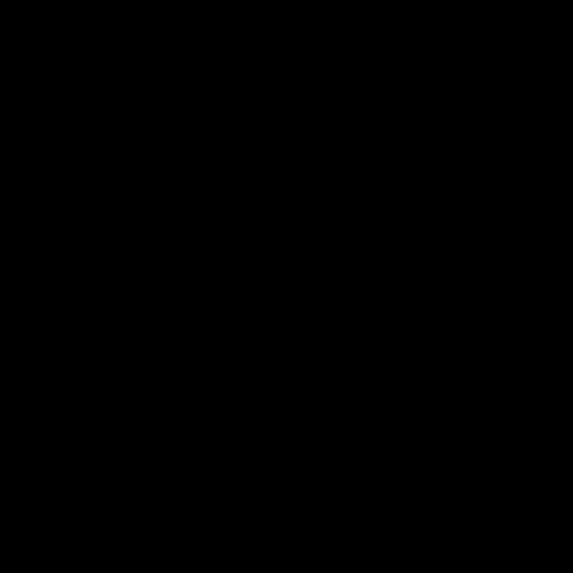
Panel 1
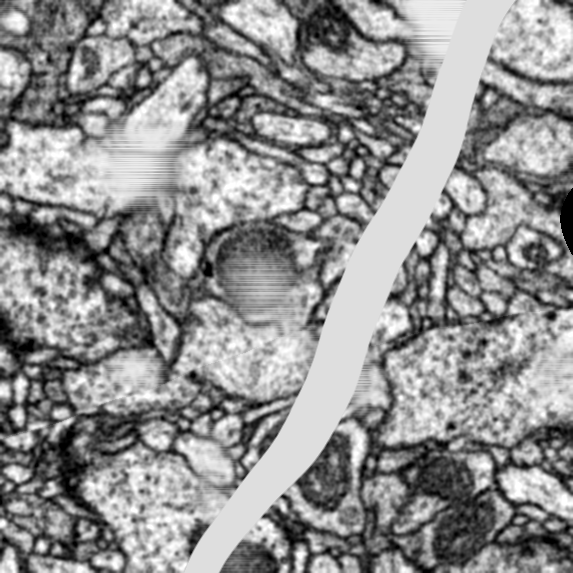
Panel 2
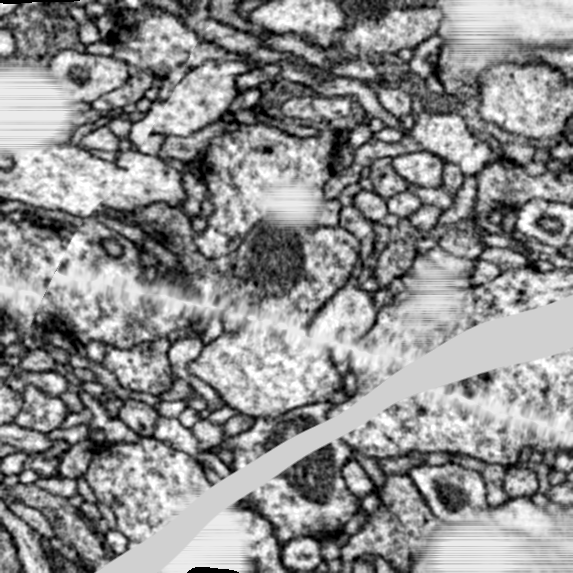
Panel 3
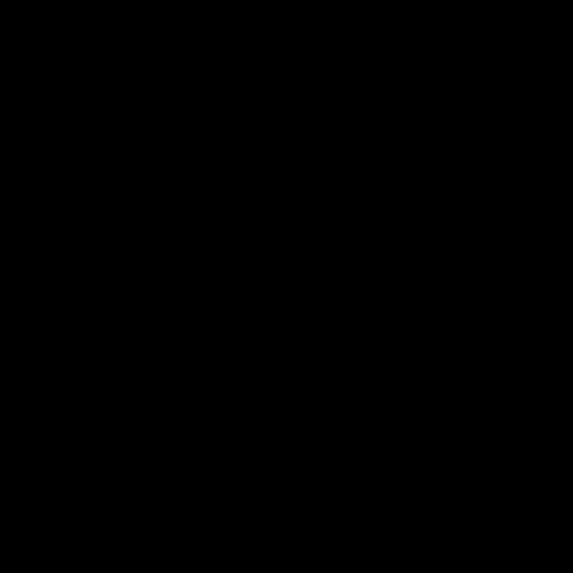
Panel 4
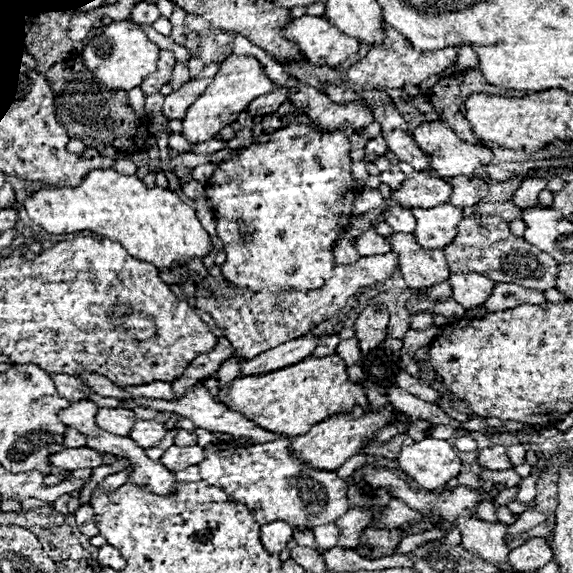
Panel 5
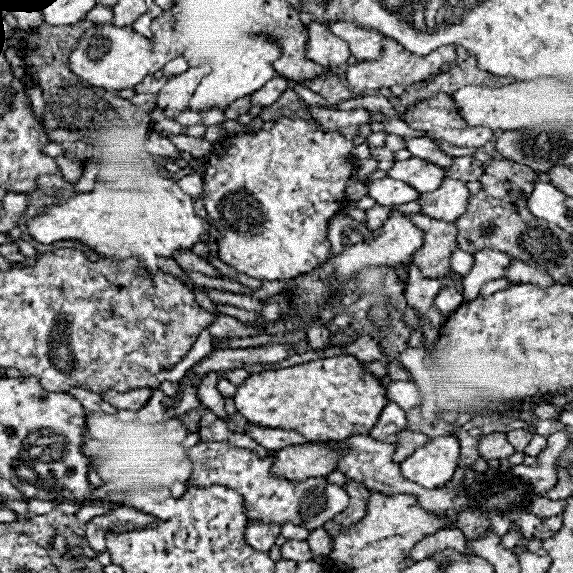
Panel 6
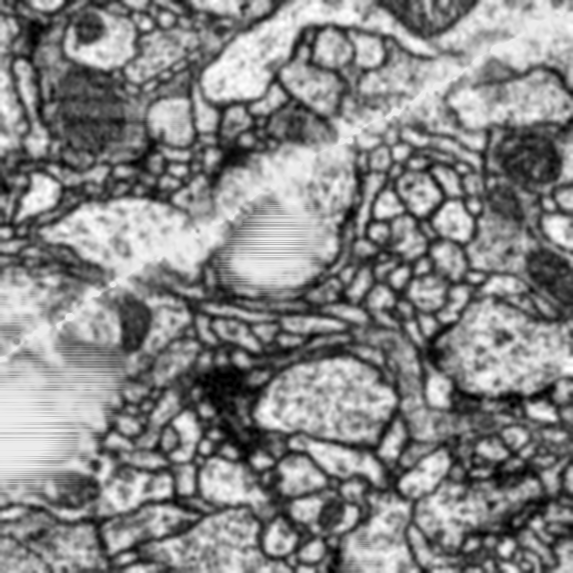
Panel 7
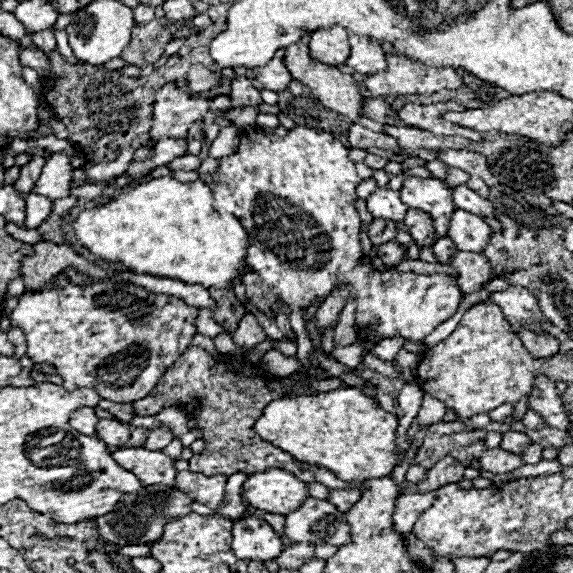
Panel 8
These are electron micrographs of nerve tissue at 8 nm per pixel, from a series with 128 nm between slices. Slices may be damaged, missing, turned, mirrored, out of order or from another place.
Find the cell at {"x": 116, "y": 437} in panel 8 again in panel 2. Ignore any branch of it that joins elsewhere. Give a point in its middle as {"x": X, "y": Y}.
{"x": 208, "y": 457}

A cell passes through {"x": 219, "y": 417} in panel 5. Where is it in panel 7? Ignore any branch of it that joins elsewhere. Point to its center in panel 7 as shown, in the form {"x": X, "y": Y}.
{"x": 344, "y": 463}

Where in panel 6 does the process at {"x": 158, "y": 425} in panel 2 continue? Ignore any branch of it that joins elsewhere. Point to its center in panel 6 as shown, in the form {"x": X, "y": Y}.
{"x": 104, "y": 427}

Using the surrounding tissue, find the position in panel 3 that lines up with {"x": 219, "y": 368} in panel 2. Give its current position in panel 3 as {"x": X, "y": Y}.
{"x": 207, "y": 362}

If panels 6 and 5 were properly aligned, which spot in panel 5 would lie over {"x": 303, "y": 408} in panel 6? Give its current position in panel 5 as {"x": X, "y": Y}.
{"x": 301, "y": 408}

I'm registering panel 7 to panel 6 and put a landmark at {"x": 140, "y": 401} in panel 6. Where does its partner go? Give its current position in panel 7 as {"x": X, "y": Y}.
{"x": 134, "y": 388}

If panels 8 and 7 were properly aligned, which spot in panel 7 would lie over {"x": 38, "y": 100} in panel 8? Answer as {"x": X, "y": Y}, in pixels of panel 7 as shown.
{"x": 28, "y": 100}

